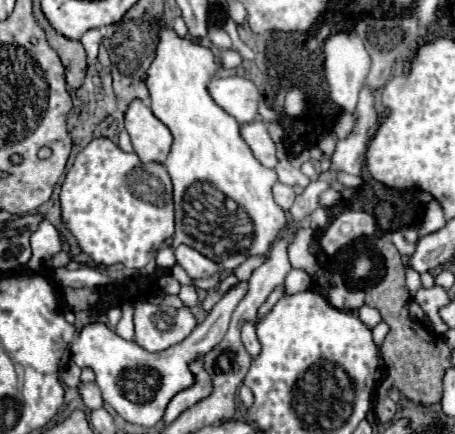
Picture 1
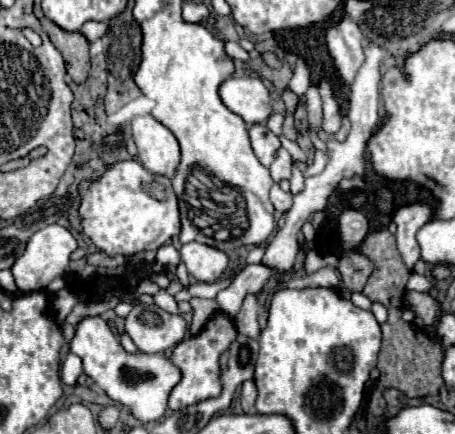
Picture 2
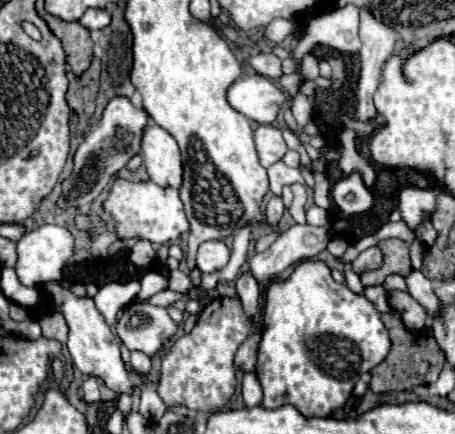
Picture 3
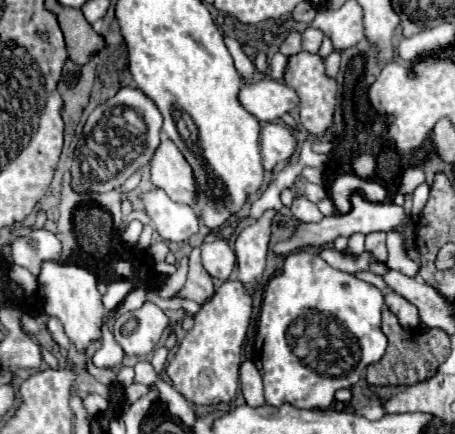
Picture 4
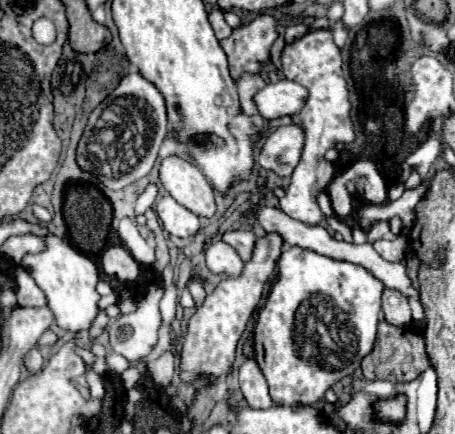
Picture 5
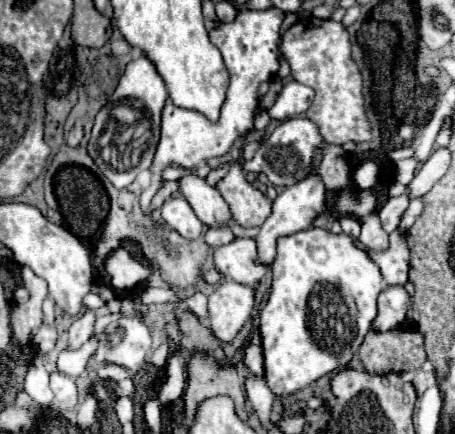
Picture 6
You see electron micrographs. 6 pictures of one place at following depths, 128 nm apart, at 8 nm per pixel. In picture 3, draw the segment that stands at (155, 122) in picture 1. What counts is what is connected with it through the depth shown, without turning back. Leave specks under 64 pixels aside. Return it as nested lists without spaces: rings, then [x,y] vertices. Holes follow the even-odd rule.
[[[150,124],[144,130],[142,154],[148,176],[162,188],[180,190],[182,184],[182,158],[176,140],[160,126]]]

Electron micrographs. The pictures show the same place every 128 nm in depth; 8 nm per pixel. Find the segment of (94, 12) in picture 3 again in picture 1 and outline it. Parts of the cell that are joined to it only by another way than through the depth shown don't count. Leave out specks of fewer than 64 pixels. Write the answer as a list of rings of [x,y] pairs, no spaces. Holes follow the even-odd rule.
[[[88,30],[88,32],[80,38],[80,42],[84,44],[86,54],[88,54],[90,58],[96,58],[96,56],[98,56],[98,46],[100,46],[100,40],[102,40],[100,30]]]

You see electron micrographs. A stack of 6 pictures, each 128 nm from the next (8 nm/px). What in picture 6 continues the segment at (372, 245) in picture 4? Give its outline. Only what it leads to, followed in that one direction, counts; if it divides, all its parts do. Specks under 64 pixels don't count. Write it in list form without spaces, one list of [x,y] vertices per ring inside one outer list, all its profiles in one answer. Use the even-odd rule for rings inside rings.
[[[406,188],[404,194],[394,196],[394,198],[388,198],[386,204],[380,208],[380,220],[382,220],[382,226],[384,226],[386,232],[394,232],[398,228],[400,216],[408,208],[408,200],[410,200],[410,192]]]

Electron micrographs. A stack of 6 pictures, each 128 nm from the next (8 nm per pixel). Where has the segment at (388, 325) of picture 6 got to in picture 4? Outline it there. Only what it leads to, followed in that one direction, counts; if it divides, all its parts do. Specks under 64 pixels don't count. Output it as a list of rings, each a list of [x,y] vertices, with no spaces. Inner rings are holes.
[[[396,292],[386,294],[386,296],[384,296],[384,302],[386,302],[386,306],[390,308],[390,312],[396,314],[396,318],[400,320],[400,324],[402,324],[404,328],[416,328],[416,326],[420,324],[416,306],[412,306],[408,300],[404,300],[402,296],[398,296]]]

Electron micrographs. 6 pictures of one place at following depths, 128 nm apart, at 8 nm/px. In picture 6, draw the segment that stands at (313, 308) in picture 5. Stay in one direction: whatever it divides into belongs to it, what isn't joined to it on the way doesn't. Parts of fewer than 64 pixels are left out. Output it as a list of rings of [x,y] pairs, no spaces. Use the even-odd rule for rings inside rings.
[[[310,226],[306,230],[300,230],[292,236],[282,236],[278,240],[278,254],[276,254],[276,260],[272,262],[272,290],[270,290],[270,296],[268,296],[268,302],[264,306],[264,310],[260,312],[260,336],[262,336],[262,348],[264,348],[264,380],[268,384],[268,388],[274,392],[274,394],[292,394],[308,384],[312,384],[314,380],[318,380],[320,376],[328,374],[328,372],[336,372],[338,368],[344,368],[348,366],[348,362],[352,360],[352,356],[358,352],[366,332],[370,330],[372,326],[372,320],[376,316],[376,298],[382,290],[382,276],[380,276],[380,268],[376,266],[376,262],[370,258],[370,254],[362,248],[358,248],[358,240],[348,236],[348,234],[332,234],[330,230],[324,230],[324,228],[316,228],[316,226]]]

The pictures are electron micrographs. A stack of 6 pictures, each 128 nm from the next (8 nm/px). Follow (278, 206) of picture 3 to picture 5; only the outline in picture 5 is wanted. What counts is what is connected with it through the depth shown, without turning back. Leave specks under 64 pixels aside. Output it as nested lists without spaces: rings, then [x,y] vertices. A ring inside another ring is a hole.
[[[230,230],[230,232],[222,234],[222,240],[226,244],[230,244],[232,248],[236,248],[238,254],[242,256],[242,260],[250,260],[250,254],[252,254],[252,248],[256,242],[256,236],[252,230]]]

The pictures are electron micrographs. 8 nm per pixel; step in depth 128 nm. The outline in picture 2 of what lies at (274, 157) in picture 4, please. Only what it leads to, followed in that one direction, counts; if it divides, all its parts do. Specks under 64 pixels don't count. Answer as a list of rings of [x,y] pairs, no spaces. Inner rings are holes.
[[[254,124],[248,130],[250,140],[252,140],[252,148],[258,156],[258,160],[264,166],[270,166],[276,160],[276,154],[280,150],[280,140],[276,134],[272,134],[264,124]]]

